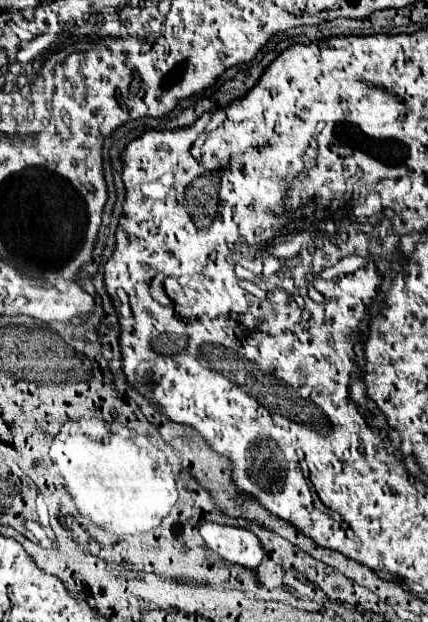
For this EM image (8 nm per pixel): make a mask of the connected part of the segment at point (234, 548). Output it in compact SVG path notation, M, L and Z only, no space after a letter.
M207 522L201 526L201 536L205 544L225 562L239 564L247 570L257 570L257 566L261 564L263 550L259 538L249 530Z

